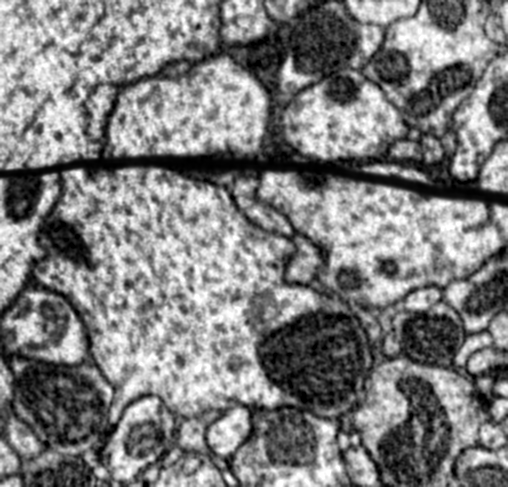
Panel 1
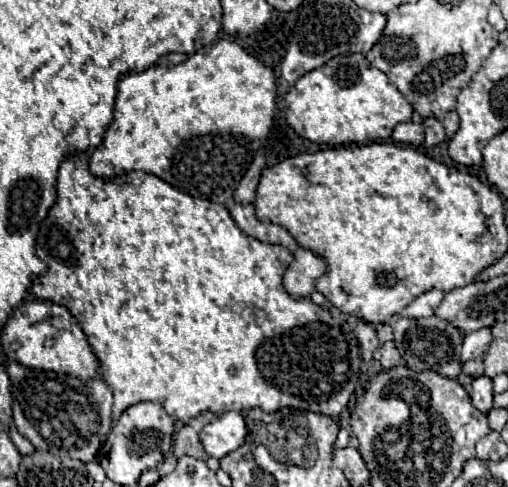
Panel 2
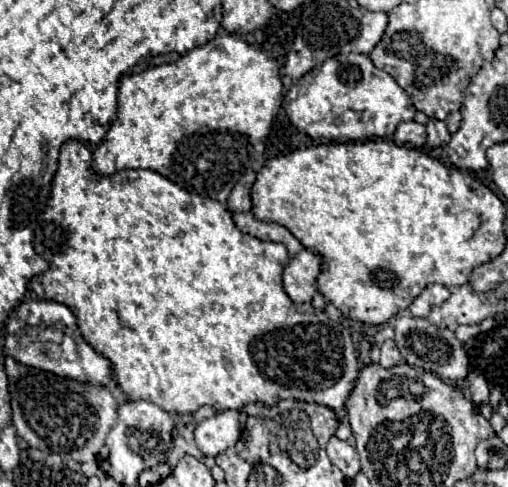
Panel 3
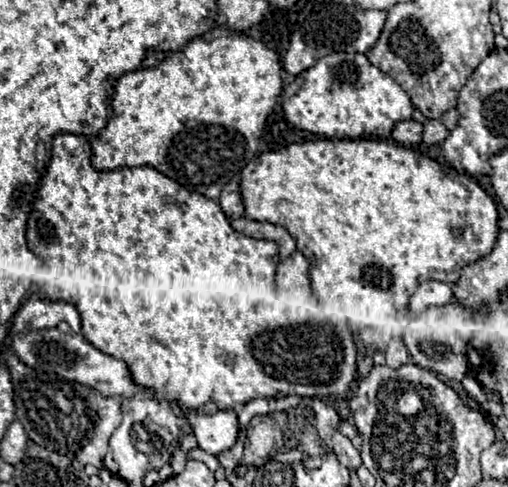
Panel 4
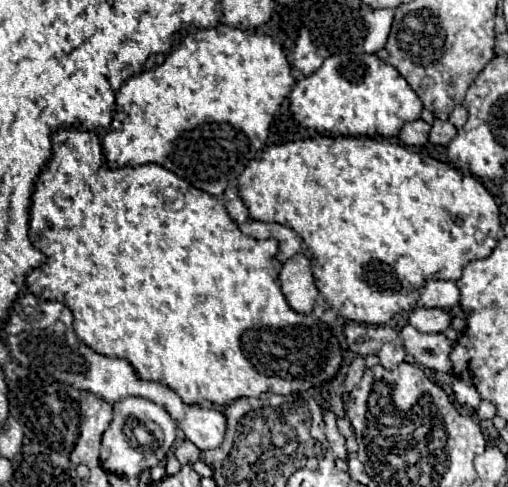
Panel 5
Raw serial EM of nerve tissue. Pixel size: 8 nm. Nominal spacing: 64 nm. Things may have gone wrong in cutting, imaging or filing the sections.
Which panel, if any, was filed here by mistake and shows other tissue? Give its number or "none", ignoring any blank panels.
none

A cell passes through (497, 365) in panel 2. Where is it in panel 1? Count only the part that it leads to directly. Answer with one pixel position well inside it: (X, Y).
(501, 328)

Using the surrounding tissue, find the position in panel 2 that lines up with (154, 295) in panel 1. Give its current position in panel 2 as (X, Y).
(154, 305)

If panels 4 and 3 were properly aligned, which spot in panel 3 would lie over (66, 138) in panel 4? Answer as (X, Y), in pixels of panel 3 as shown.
(71, 139)

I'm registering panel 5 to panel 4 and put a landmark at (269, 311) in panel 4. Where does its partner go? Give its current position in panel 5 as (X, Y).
(263, 313)

